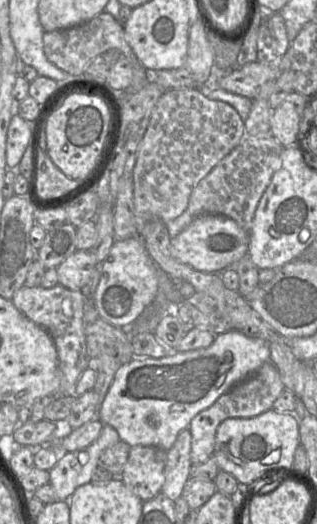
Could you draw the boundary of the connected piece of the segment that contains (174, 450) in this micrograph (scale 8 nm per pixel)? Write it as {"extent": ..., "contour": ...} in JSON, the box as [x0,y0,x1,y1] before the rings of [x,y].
{"extent":[161,428,192,501],"contour":[[[186,428],[180,431],[173,446],[167,451],[161,493],[172,501],[181,497],[184,485],[189,479],[192,465],[190,451],[191,433],[189,428]]]}

